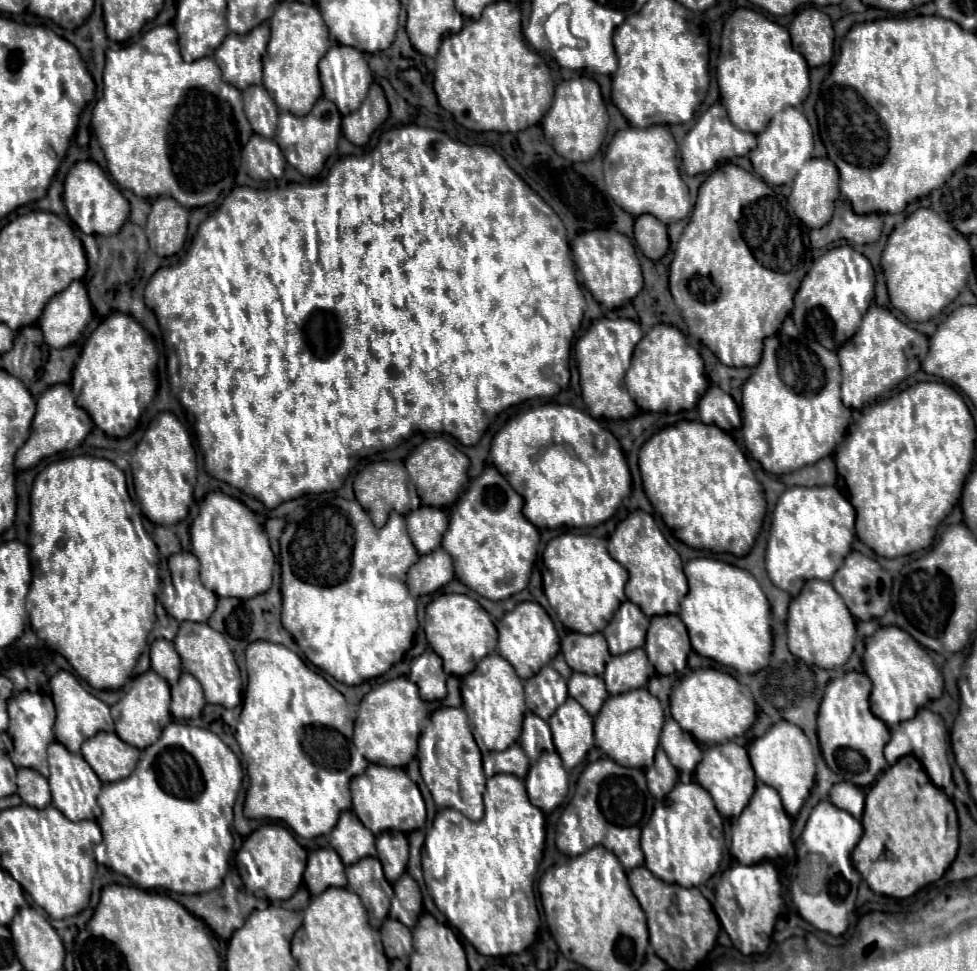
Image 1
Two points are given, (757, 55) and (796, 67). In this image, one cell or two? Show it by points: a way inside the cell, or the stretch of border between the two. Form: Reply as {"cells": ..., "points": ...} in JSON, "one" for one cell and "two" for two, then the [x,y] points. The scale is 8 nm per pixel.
{"cells":"one","points":[[797,59]]}

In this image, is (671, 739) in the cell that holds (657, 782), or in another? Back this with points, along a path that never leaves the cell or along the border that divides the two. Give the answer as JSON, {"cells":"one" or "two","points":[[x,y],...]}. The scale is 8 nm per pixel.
{"cells":"two","points":[[659,747],[663,748],[670,762],[681,775]]}

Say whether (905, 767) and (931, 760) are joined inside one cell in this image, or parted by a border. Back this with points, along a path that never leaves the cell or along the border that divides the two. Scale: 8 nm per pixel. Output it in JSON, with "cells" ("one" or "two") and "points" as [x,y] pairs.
{"cells":"two","points":[[888,766],[893,766],[904,756],[913,755],[921,762],[931,783],[948,793]]}

